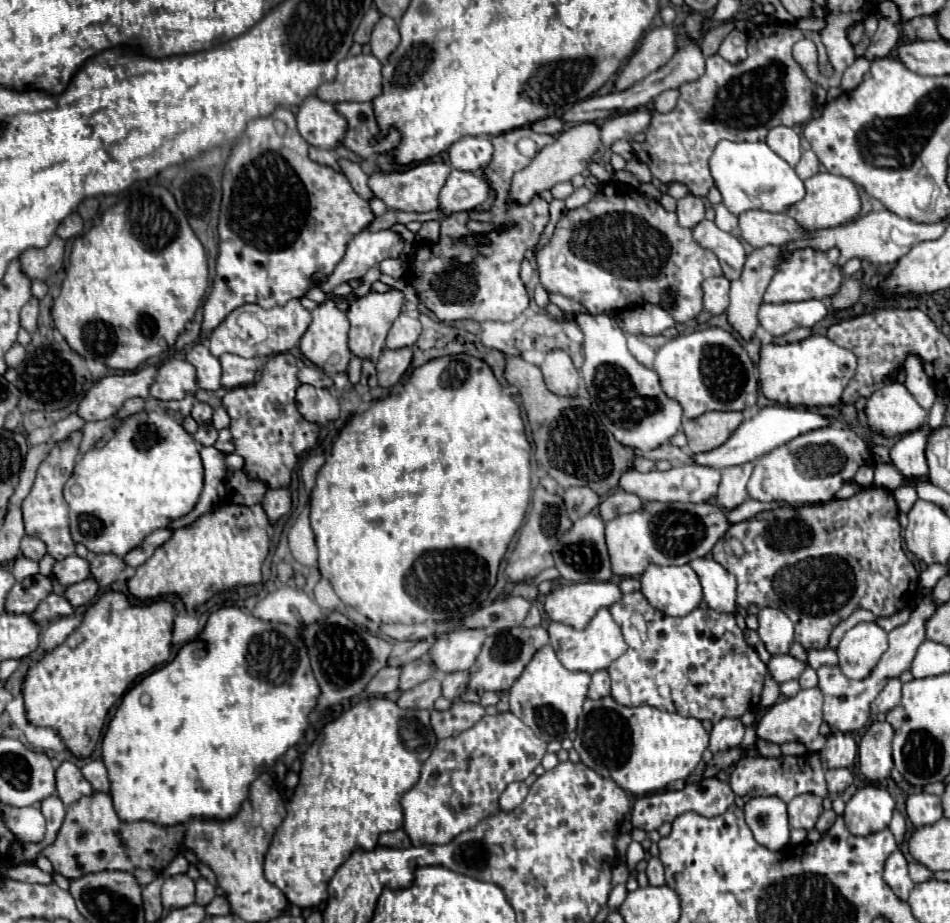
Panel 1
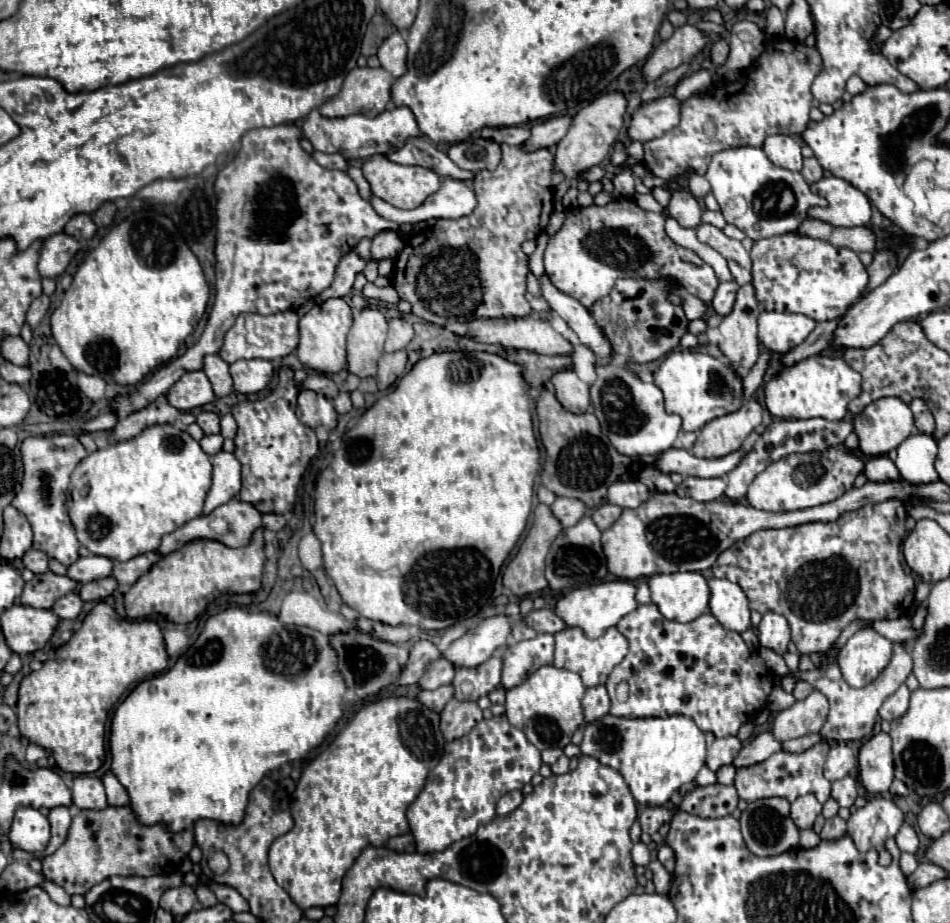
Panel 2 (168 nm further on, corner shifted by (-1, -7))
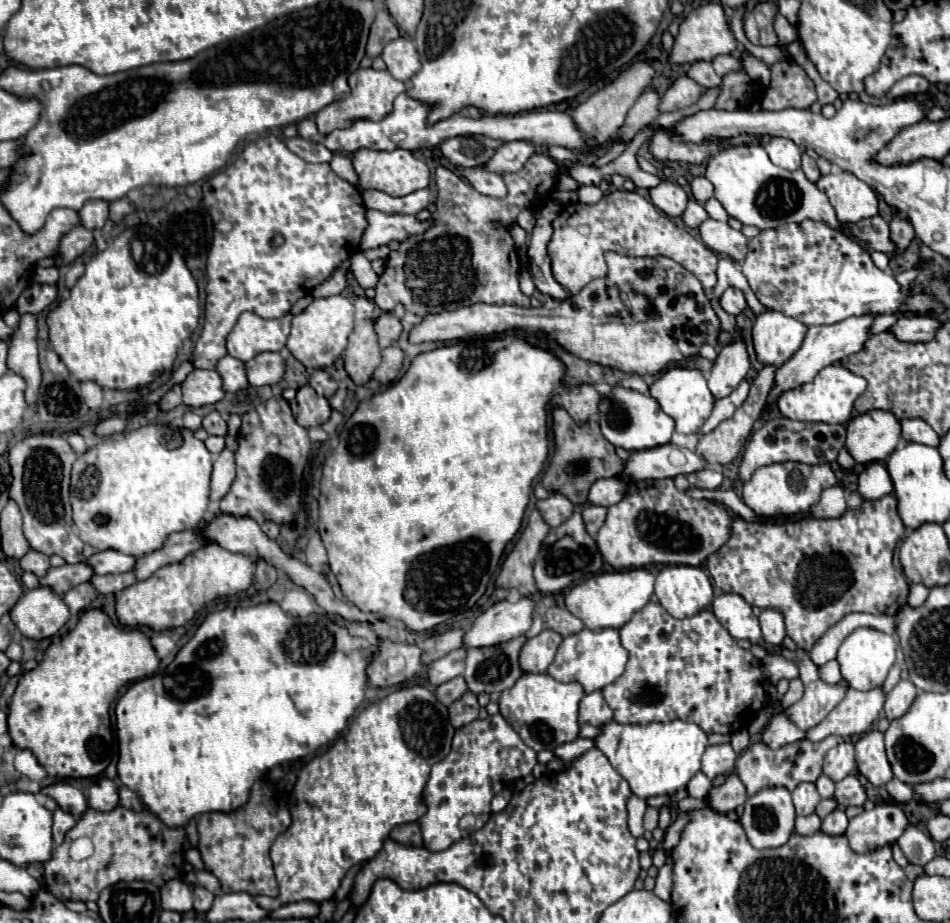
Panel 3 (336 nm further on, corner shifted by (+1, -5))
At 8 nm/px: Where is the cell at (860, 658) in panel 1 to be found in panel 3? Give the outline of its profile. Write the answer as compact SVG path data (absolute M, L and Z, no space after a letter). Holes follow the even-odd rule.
M858 628L854 630L838 648L838 664L842 670L842 678L850 682L854 690L874 690L880 688L888 676L888 670L896 662L896 642L890 634L884 634L874 628Z

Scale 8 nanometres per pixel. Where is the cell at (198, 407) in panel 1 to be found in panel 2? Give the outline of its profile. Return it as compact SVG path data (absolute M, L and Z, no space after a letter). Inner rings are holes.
M200 412L196 416L196 424L204 430L204 434L218 434L220 432L220 416L214 412Z

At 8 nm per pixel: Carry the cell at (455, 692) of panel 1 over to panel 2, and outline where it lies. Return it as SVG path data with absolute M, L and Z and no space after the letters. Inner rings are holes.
M490 658L476 668L458 668L452 680L456 700L478 700L500 684L500 658Z

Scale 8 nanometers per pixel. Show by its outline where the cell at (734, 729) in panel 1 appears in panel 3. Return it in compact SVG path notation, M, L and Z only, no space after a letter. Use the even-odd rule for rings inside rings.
M730 744L708 746L702 756L702 772L708 778L714 778L718 774L732 774L734 762L736 762L736 754Z

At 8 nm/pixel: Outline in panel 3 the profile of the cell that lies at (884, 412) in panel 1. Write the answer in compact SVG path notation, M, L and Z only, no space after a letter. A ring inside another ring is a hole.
M886 410L856 416L846 430L846 450L858 464L886 460L900 440L900 422Z

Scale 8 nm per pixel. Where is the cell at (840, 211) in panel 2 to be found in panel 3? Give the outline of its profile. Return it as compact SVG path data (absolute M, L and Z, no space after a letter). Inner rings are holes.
M850 172L821 175L816 186L826 192L840 222L852 224L878 214L878 194Z

